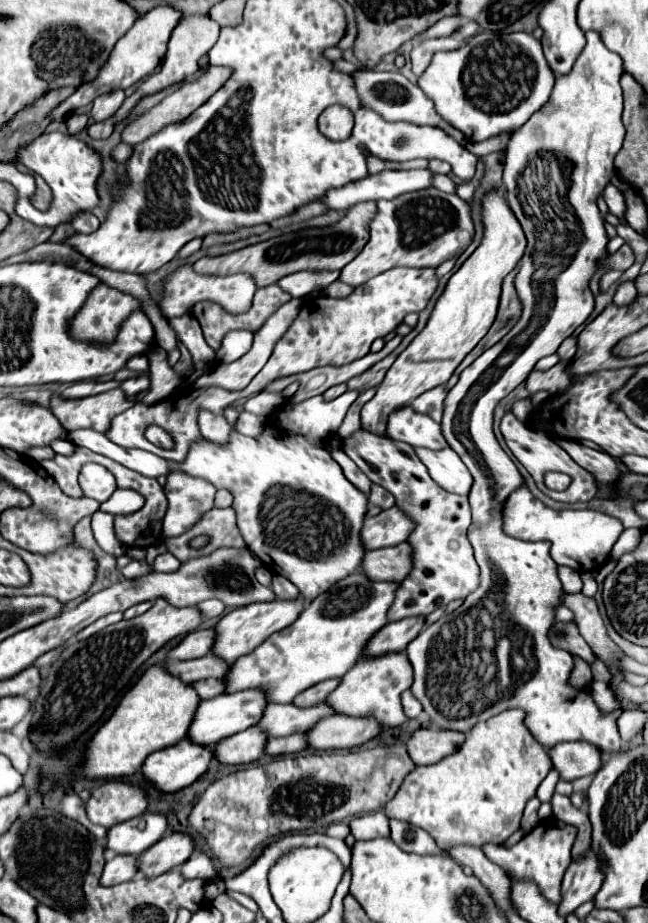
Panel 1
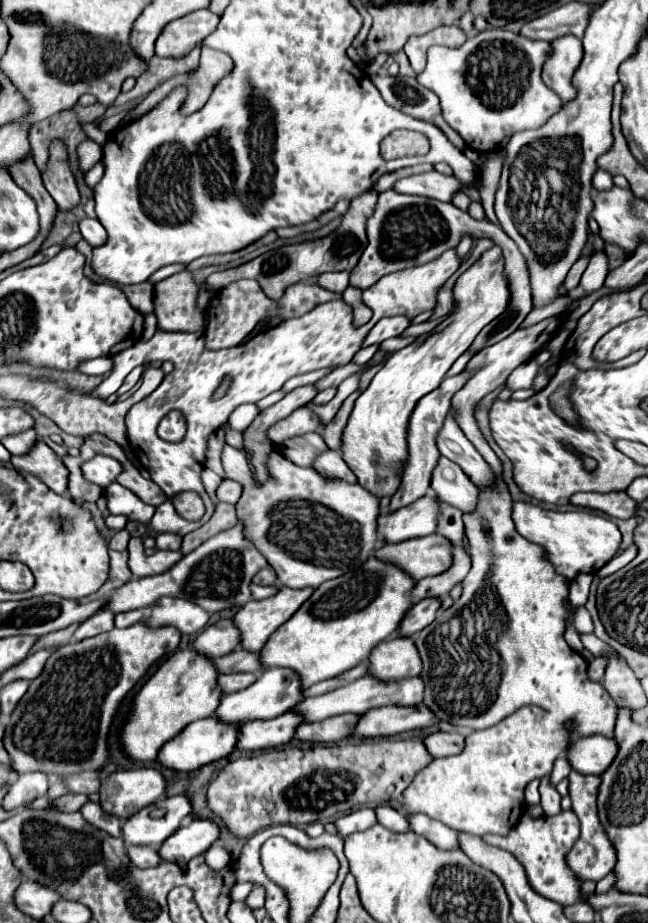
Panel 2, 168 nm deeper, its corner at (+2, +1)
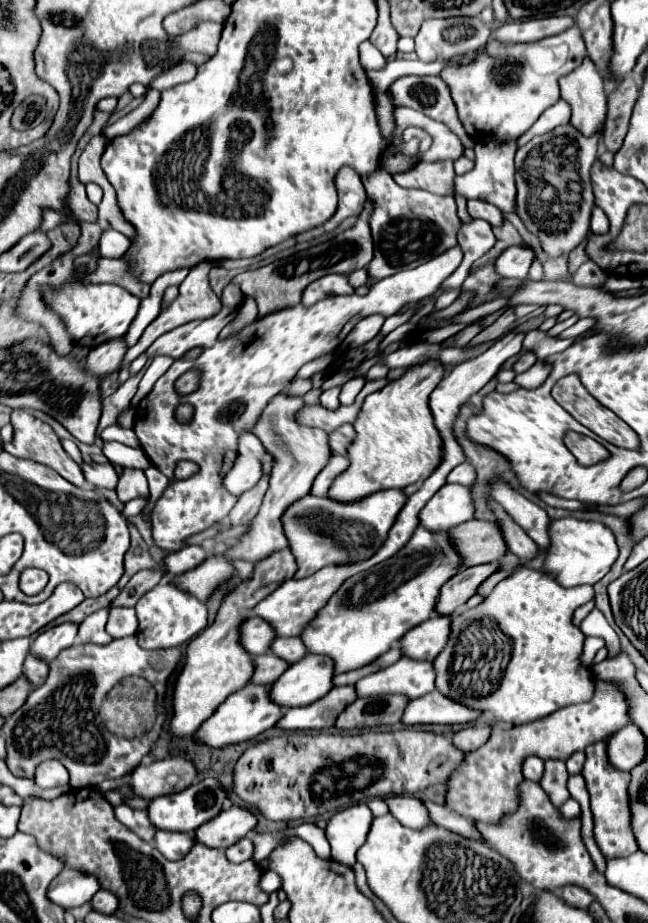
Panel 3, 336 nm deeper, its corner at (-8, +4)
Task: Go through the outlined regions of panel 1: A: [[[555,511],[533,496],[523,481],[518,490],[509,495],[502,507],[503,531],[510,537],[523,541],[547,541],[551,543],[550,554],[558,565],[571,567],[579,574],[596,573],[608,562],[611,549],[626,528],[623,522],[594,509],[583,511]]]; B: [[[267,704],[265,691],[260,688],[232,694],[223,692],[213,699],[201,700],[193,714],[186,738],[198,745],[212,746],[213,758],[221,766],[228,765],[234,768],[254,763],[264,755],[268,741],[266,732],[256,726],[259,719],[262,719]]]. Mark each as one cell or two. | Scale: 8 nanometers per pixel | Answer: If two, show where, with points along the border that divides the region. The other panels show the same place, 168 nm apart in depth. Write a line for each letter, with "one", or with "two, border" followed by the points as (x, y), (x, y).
A: one
B: two, border (255, 726), (249, 726), (239, 732), (226, 736), (212, 746)

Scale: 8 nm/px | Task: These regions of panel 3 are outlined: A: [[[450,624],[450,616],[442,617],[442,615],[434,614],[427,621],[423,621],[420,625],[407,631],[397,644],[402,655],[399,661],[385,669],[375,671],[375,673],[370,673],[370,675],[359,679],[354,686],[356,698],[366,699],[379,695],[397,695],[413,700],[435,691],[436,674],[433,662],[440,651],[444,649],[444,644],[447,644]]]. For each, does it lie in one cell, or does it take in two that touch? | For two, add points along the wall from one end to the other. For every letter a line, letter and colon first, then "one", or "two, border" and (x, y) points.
A: two, border (402, 657), (407, 656), (416, 660), (429, 660), (432, 662)

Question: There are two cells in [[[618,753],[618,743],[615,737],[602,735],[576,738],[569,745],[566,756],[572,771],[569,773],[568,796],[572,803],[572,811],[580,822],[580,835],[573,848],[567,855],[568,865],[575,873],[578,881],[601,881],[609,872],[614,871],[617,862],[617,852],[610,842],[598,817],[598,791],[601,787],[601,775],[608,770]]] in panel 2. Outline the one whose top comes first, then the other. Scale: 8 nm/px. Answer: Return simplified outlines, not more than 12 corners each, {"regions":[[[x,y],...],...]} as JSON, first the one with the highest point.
{"regions":[[[615,737],[574,739],[566,756],[572,770],[602,775],[614,762]],[[569,773],[580,822],[567,855],[578,881],[614,871],[617,852],[598,817],[601,775]]]}

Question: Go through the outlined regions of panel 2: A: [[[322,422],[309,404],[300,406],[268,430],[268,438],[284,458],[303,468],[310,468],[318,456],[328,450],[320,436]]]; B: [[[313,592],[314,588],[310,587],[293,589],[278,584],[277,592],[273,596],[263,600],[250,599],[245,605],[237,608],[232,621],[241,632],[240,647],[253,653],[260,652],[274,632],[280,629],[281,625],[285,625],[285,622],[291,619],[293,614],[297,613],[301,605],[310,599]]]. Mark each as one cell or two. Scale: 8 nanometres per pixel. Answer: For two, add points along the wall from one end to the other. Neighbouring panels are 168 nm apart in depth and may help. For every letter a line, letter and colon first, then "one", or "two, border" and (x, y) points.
A: two, border (319, 432), (310, 431), (289, 437), (277, 446)
B: one

